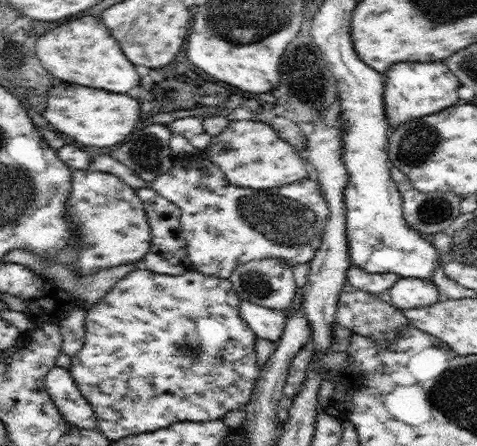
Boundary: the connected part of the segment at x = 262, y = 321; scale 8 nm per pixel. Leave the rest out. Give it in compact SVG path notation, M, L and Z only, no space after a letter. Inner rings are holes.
M249 300L239 302L239 313L258 339L266 339L274 344L282 336L288 316L286 311L258 306Z

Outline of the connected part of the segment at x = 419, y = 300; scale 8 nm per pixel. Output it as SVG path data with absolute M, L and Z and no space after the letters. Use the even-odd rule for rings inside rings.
M399 277L390 288L391 303L403 310L431 306L440 299L431 279Z

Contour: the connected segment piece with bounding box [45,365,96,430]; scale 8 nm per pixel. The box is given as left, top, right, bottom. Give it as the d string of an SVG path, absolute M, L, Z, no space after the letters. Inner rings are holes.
M57 365L45 376L45 389L66 423L84 430L96 428L96 416L69 369Z

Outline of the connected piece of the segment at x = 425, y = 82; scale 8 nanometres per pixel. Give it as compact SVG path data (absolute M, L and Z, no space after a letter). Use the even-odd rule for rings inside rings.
M402 62L402 64L392 66L385 75L388 79L385 81L383 95L390 131L413 118L436 114L452 104L458 104L458 94L456 94L460 86L458 78L440 62L426 62L426 64L424 62L416 62L416 64Z

